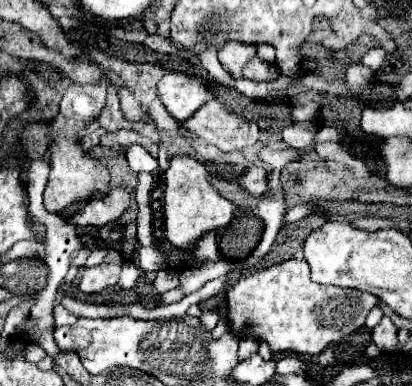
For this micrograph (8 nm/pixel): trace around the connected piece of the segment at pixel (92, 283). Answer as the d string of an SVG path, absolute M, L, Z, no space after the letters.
M102 263L98 267L90 267L82 271L80 289L84 293L100 293L106 287L112 287L118 283L118 275L122 271L122 263Z

